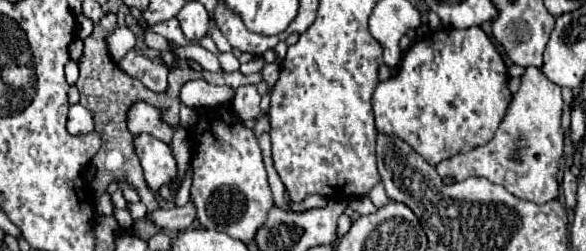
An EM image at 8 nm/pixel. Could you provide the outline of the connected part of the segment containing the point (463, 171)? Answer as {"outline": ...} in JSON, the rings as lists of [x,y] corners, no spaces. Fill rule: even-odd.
{"outline":[[[526,67],[524,75],[520,77],[518,93],[508,103],[506,115],[504,115],[496,135],[494,135],[494,139],[490,143],[482,145],[482,147],[476,147],[470,153],[456,155],[456,157],[450,157],[450,159],[438,163],[436,171],[440,173],[440,177],[452,177],[456,181],[462,181],[462,179],[468,179],[468,177],[486,177],[488,181],[492,181],[496,185],[504,185],[512,195],[516,195],[524,201],[532,201],[532,203],[554,201],[558,197],[558,189],[560,189],[558,173],[560,173],[560,161],[562,161],[562,149],[564,149],[564,133],[562,133],[562,127],[560,127],[564,101],[562,101],[560,91],[562,89],[556,83],[550,83],[550,79],[546,79],[538,67]],[[508,171],[512,171],[516,175],[514,183],[506,183]]]}

